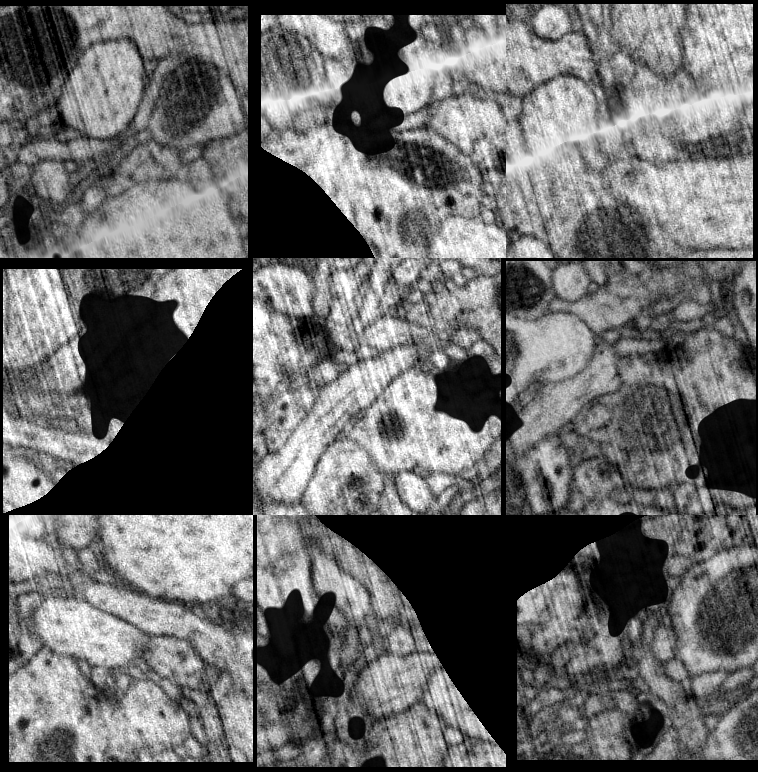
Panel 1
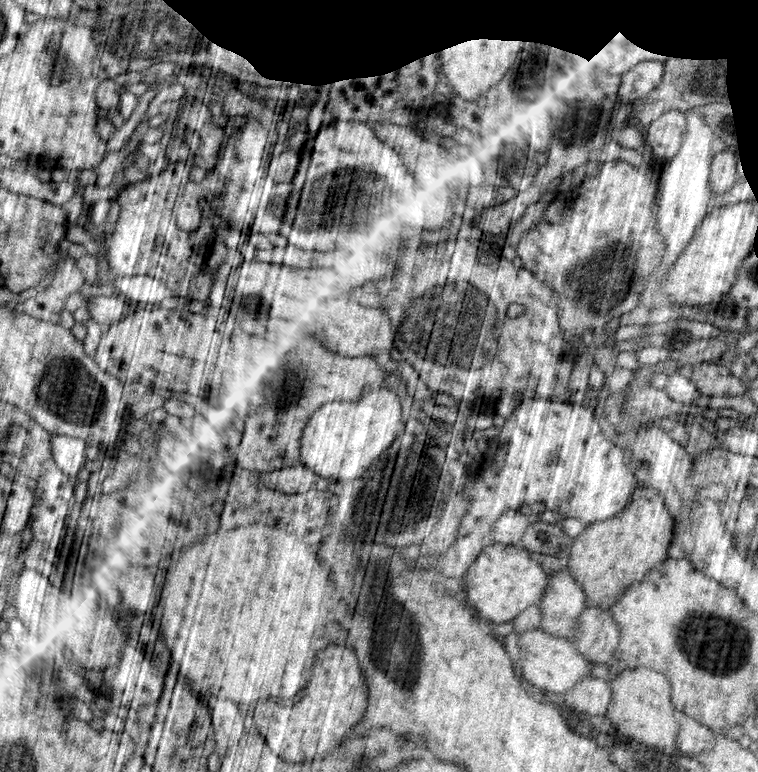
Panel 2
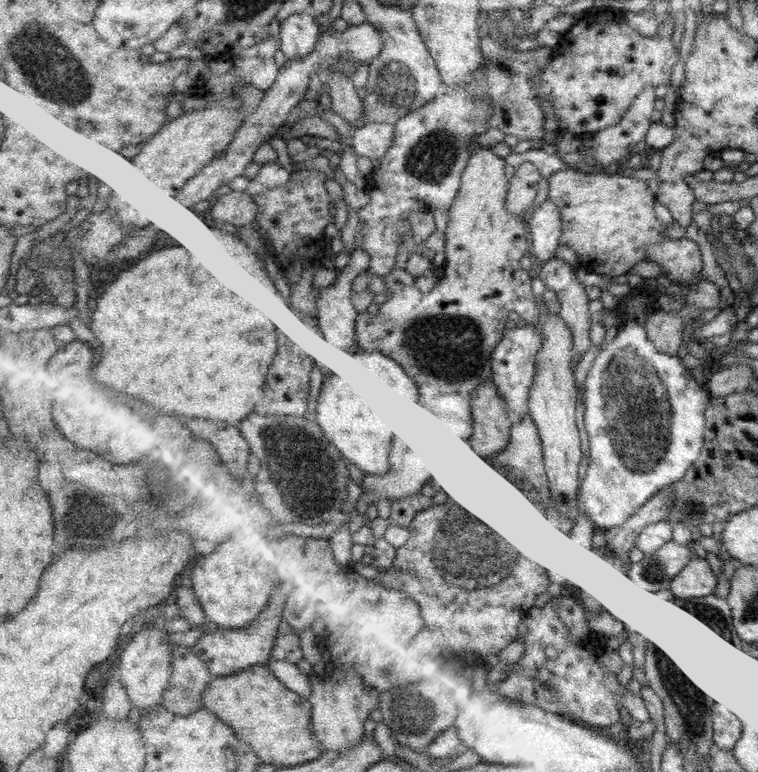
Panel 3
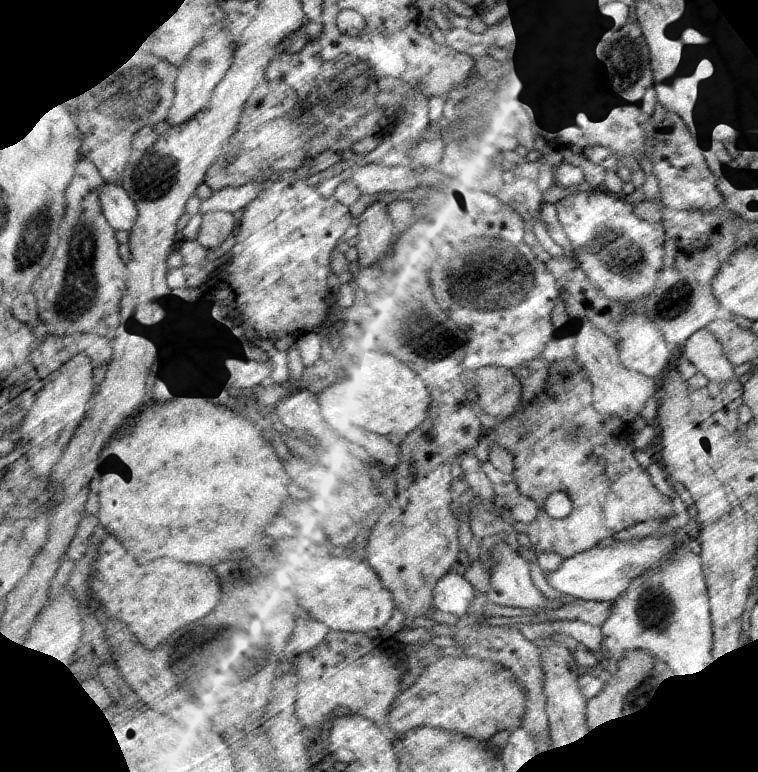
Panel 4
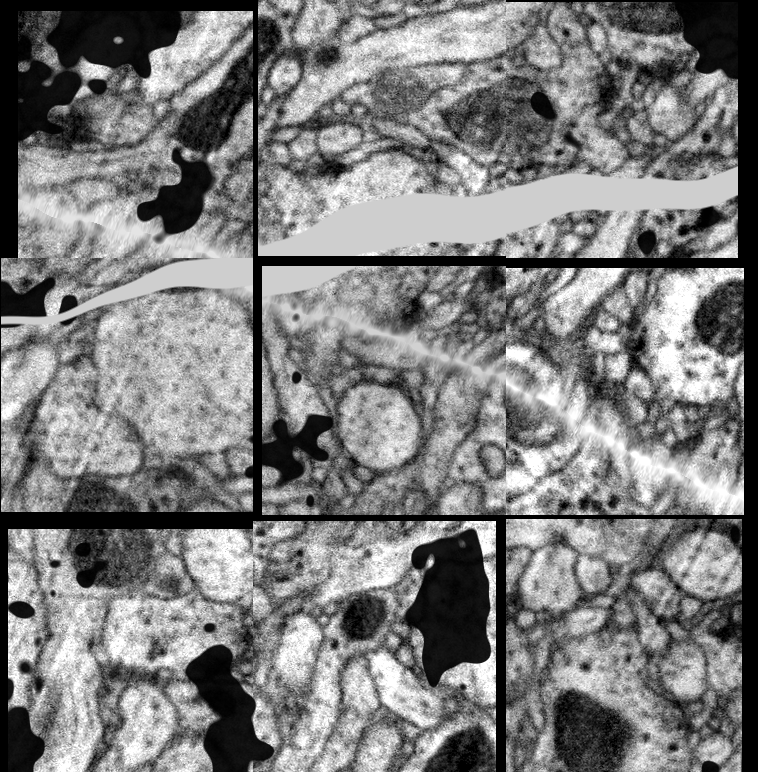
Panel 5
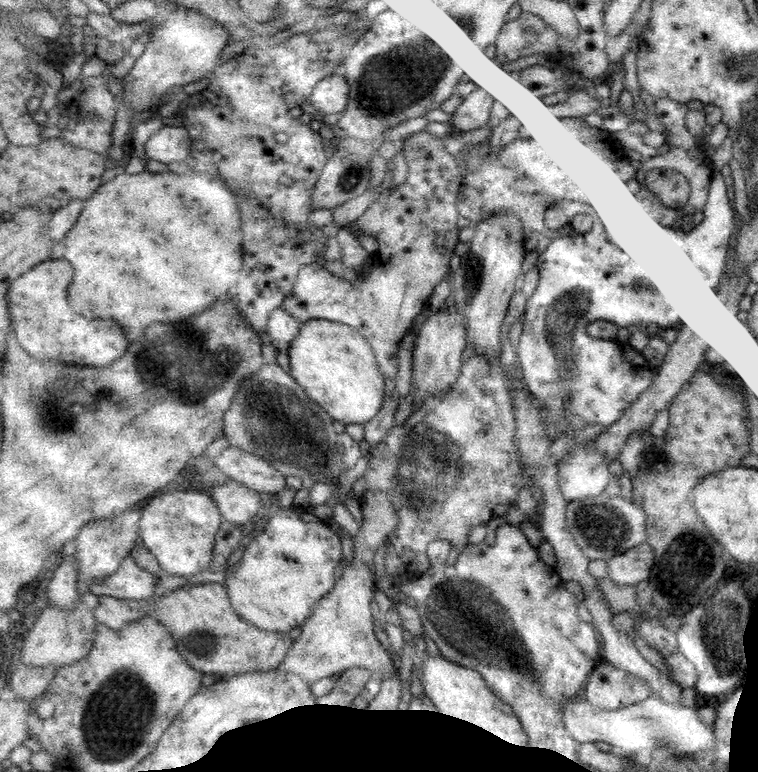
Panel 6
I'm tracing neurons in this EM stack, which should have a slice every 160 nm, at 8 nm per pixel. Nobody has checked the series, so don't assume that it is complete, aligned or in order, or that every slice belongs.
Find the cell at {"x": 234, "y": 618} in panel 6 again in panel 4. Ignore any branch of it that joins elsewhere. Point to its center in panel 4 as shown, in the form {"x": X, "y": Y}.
{"x": 479, "y": 697}

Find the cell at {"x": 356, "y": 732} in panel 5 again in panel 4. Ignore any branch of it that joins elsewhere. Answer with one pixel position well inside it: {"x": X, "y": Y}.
{"x": 512, "y": 574}

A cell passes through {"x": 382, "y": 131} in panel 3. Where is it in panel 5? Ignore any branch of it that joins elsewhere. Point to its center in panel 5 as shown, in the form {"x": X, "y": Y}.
{"x": 335, "y": 139}

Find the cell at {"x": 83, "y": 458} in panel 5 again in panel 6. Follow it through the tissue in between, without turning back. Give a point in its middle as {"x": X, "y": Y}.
{"x": 44, "y": 321}

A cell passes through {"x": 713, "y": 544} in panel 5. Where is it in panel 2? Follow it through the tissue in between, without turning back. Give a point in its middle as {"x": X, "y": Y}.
{"x": 478, "y": 45}

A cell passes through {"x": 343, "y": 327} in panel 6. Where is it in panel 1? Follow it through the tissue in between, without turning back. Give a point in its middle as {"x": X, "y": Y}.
{"x": 98, "y": 98}

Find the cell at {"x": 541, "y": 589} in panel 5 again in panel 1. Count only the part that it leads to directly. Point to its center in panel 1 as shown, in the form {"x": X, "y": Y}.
{"x": 555, "y": 403}

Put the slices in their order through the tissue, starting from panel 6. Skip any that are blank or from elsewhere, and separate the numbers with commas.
6, 2, 3, 1, 4, 5

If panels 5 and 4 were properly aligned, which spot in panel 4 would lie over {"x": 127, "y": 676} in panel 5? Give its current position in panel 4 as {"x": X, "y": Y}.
{"x": 319, "y": 740}

